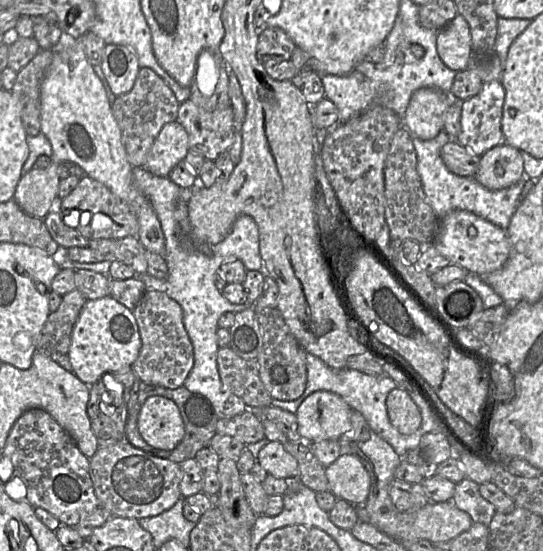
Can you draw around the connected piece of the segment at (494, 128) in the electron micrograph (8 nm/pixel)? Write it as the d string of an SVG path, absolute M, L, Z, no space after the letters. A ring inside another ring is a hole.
M498 80L484 82L476 96L462 101L461 132L456 140L451 141L456 141L479 157L493 147L504 144L505 139L501 128L504 99L505 90Z

